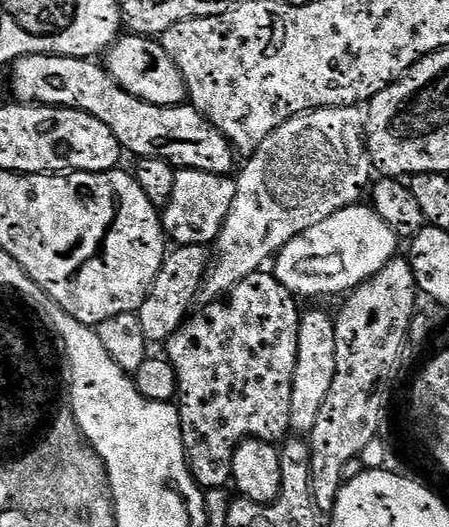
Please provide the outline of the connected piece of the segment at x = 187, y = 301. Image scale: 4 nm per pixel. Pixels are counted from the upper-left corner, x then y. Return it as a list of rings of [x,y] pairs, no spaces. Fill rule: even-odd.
[[[190,245],[178,246],[167,253],[167,260],[157,273],[157,279],[149,290],[149,295],[137,311],[141,326],[146,334],[154,339],[163,341],[182,325],[187,314],[191,311],[193,300],[199,295],[203,285],[203,279],[212,266],[212,254],[207,247]]]

